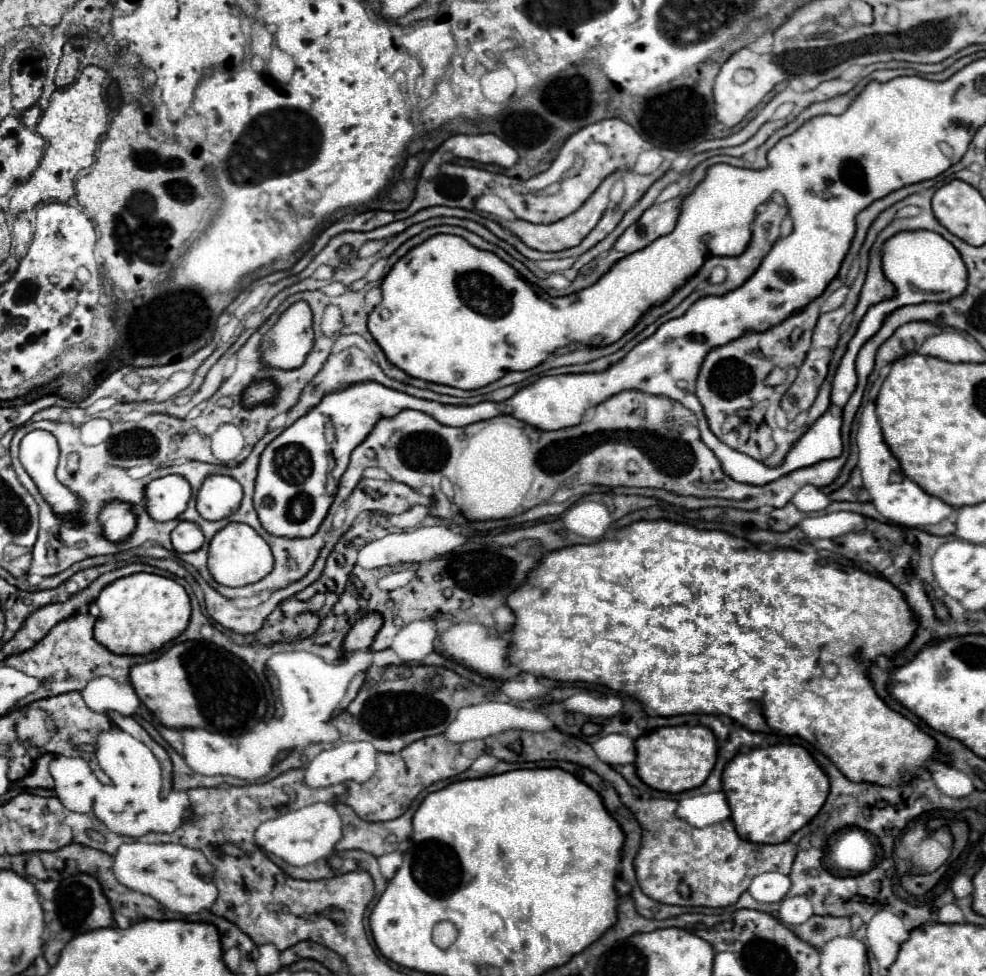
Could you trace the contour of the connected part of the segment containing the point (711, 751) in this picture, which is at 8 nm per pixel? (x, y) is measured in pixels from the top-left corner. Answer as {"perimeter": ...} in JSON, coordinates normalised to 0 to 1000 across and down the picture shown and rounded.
{"perimeter":[[[713,743],[697,745],[668,745],[656,753],[650,753],[644,759],[646,765],[646,794],[656,802],[658,806],[666,810],[674,810],[681,815],[711,806],[719,792],[725,786],[727,780],[727,759],[721,747]]]}

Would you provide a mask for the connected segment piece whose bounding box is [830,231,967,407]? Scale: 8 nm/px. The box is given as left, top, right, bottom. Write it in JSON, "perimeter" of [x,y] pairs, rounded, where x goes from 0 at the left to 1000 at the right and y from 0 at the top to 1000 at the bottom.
{"perimeter":[[[924,237],[924,239],[912,239],[906,245],[902,245],[896,251],[895,275],[898,284],[908,292],[910,302],[904,308],[894,308],[891,313],[885,313],[875,329],[871,331],[871,337],[867,345],[863,347],[863,353],[859,356],[859,362],[855,364],[855,370],[851,372],[851,378],[844,390],[843,413],[856,417],[867,401],[869,384],[867,384],[867,366],[871,358],[881,349],[896,333],[898,325],[904,323],[908,317],[918,313],[932,313],[932,310],[956,310],[965,308],[969,304],[975,304],[981,296],[981,274],[973,261],[973,257],[952,243],[952,239],[944,237]]]}

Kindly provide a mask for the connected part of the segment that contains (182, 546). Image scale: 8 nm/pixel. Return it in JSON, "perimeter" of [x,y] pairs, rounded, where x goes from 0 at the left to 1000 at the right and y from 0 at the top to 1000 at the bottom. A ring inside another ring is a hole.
{"perimeter":[[[182,534],[182,538],[175,542],[177,546],[173,546],[173,556],[175,563],[180,567],[196,567],[202,565],[208,556],[206,546],[202,546],[202,538],[194,536],[194,534]]]}

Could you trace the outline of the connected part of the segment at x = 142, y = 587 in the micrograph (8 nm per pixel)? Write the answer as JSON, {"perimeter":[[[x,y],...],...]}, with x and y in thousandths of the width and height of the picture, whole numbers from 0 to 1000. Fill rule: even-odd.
{"perimeter":[[[137,587],[109,599],[96,616],[102,630],[96,638],[96,655],[117,671],[149,671],[161,667],[169,657],[182,653],[194,632],[188,603],[163,589]]]}

